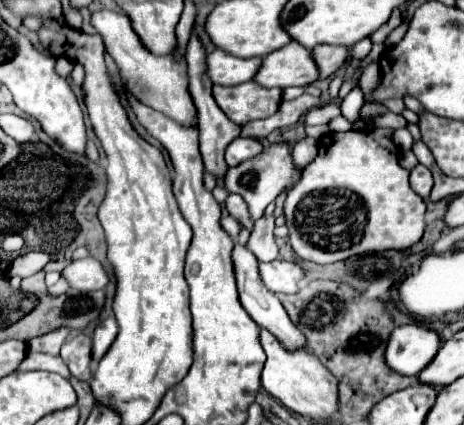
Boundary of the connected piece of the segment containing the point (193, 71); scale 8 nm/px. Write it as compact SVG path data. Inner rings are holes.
M191 30L191 38L187 42L187 52L185 52L185 58L187 58L187 78L189 78L189 94L193 98L193 104L197 106L197 126L199 126L199 146L201 146L201 156L203 156L203 164L205 164L205 170L207 172L213 172L217 176L217 184L223 186L223 176L225 176L225 170L227 170L227 164L225 164L225 158L223 158L223 152L225 148L229 146L229 142L233 142L241 128L235 126L225 114L223 110L219 110L219 106L215 104L213 100L213 94L211 94L211 82L209 78L205 78L205 48L203 44L199 42L197 34Z

